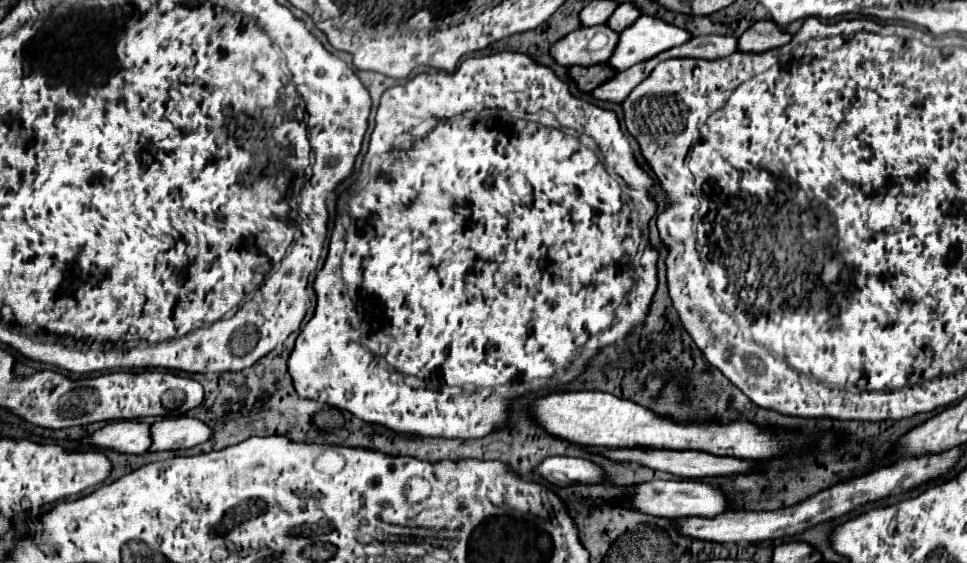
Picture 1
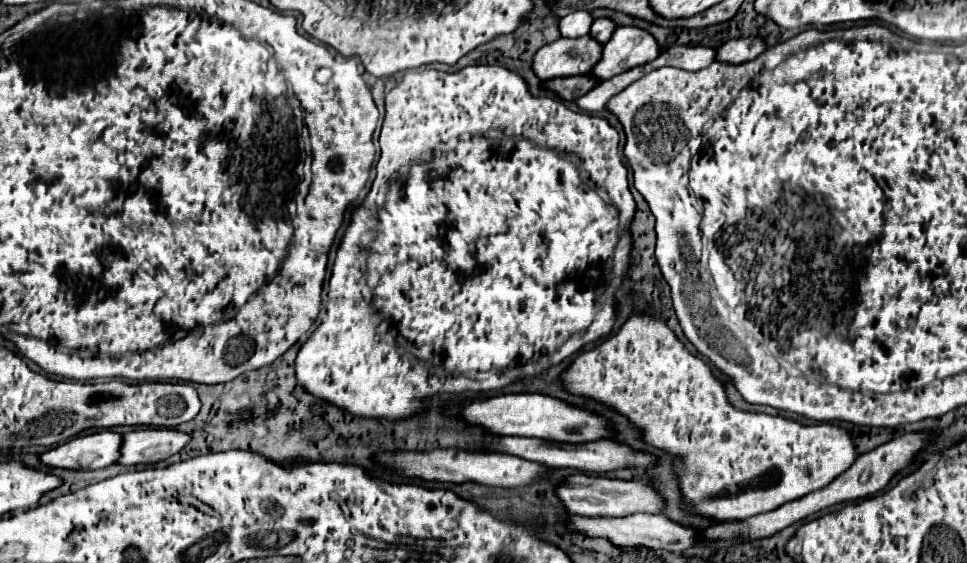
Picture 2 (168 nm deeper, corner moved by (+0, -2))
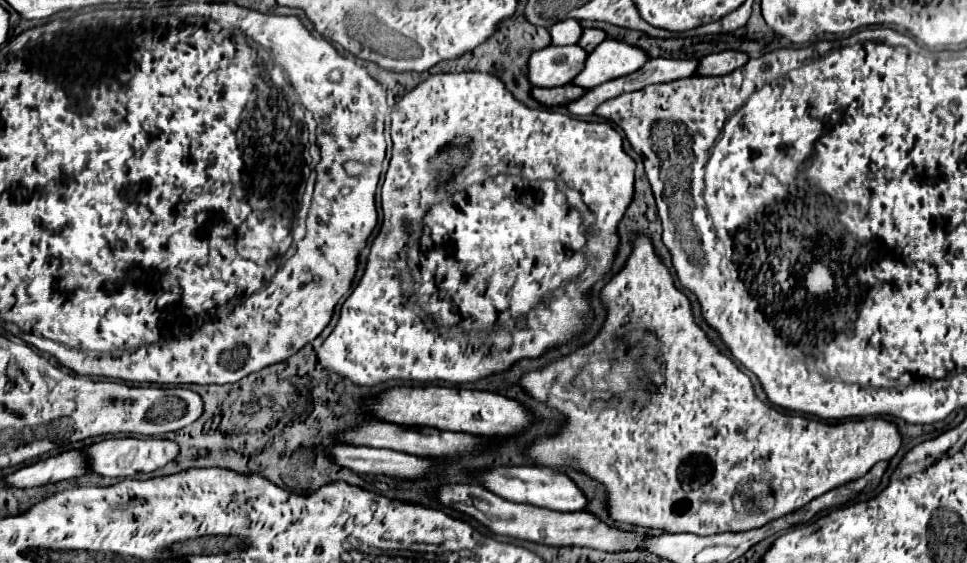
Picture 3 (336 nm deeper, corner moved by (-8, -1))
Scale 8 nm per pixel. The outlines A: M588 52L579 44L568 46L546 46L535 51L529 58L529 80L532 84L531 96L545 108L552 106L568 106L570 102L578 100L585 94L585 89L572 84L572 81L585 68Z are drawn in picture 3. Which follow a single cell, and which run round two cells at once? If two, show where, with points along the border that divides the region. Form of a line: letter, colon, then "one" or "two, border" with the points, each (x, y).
A: two, border (571, 83), (568, 82), (551, 87), (532, 87)

